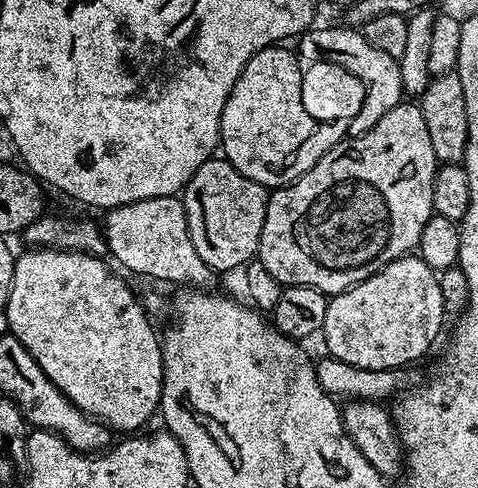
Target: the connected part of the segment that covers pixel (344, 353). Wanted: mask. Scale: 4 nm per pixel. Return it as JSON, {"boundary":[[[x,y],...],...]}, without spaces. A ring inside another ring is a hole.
{"boundary":[[[410,254],[392,260],[355,287],[332,297],[321,327],[323,337],[325,336],[324,351],[337,360],[359,366],[363,370],[391,370],[415,363],[436,342],[447,319],[443,306],[443,290],[439,290],[437,278],[438,273],[431,266],[427,266],[427,262],[423,262],[420,255]]]}

